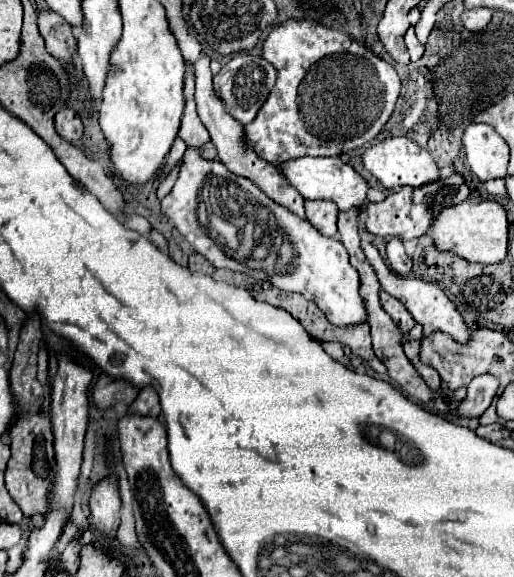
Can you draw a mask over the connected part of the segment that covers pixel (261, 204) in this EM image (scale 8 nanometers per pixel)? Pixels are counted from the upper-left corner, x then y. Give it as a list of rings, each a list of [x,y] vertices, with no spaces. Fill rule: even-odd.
[[[189,148],[185,152],[185,162],[181,166],[173,190],[161,200],[161,212],[193,244],[193,248],[199,254],[203,254],[215,268],[241,272],[255,280],[271,282],[279,290],[297,292],[305,300],[315,302],[319,310],[327,316],[327,320],[333,322],[333,326],[341,328],[341,326],[357,326],[367,322],[367,308],[359,294],[359,286],[361,286],[359,274],[349,264],[349,254],[341,244],[341,240],[317,232],[307,220],[293,216],[293,212],[267,198],[257,186],[253,186],[253,182],[231,174],[221,160],[205,160],[201,158],[197,148]]]

